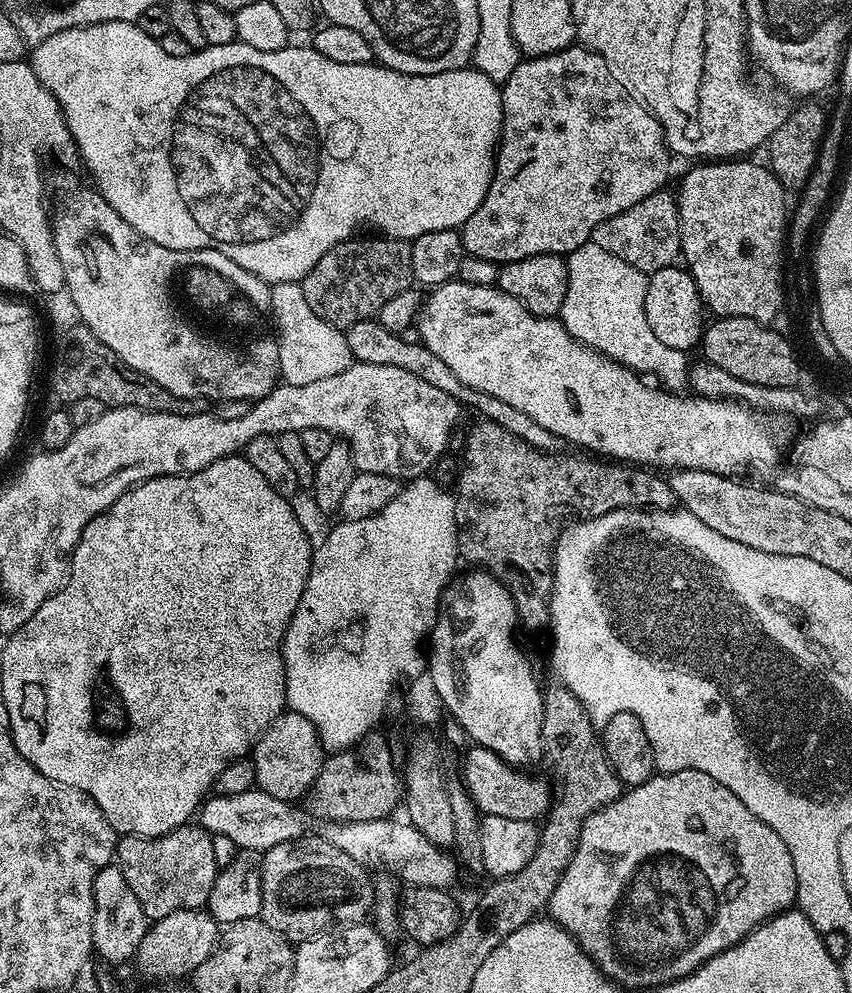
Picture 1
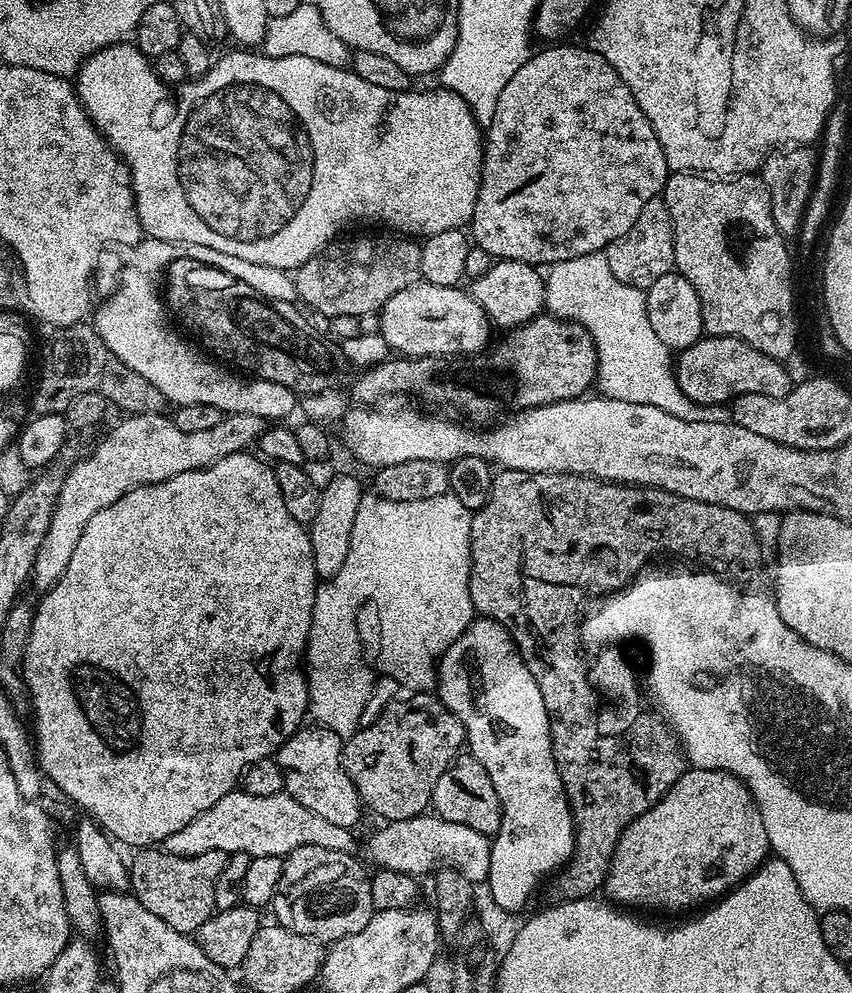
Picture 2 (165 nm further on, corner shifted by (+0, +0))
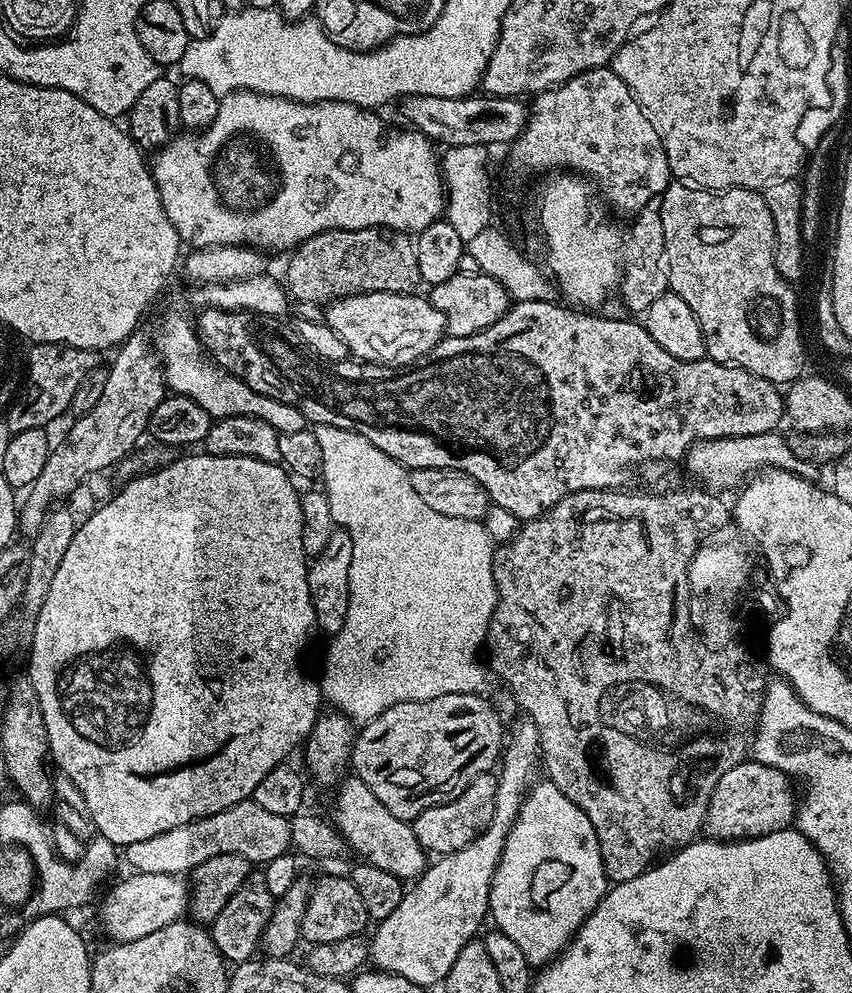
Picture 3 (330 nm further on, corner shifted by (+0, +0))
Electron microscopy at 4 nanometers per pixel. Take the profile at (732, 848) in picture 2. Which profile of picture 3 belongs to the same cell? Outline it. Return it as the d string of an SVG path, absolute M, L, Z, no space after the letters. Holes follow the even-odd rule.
M745 758L738 766L726 770L722 778L718 778L718 786L714 786L714 794L706 810L703 831L713 840L753 840L789 827L795 821L798 807L797 797L792 797L792 787L792 777L787 776L782 770L774 770L774 766L760 764L754 758Z

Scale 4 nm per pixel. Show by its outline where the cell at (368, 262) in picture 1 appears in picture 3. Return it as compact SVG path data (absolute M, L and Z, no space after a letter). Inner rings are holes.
M335 228L329 232L319 232L314 234L314 238L304 240L296 245L292 256L288 260L288 284L286 280L286 291L293 301L314 302L321 306L327 306L334 300L341 300L347 296L357 296L358 294L378 294L379 292L389 292L390 294L402 294L403 292L415 293L416 287L421 287L422 281L418 274L418 254L413 237L407 232L395 232L392 228L363 228L362 230L342 230Z

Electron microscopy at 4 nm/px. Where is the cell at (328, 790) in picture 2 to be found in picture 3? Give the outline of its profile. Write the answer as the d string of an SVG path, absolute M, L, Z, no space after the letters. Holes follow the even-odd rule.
M355 774L341 779L336 790L336 805L332 808L330 820L345 845L353 848L361 861L378 866L378 870L386 870L405 882L415 881L426 867L426 853L411 823L394 818L394 814L390 814L390 810L374 798L374 790L370 790L370 786L366 786L366 782L359 780Z

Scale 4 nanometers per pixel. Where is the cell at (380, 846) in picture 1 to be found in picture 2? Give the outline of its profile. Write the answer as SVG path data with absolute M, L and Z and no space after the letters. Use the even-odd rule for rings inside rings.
M237 790L226 794L222 802L214 802L210 810L198 814L194 822L182 826L178 834L170 834L163 842L163 849L170 854L179 856L193 856L194 854L206 854L206 850L222 850L226 853L245 852L251 856L289 856L298 846L322 846L330 850L351 853L353 833L342 826L334 826L334 822L326 822L326 818L318 818L314 810L306 810L302 802L298 802L287 792L270 794L270 798L254 798L254 794L246 794L243 790Z

